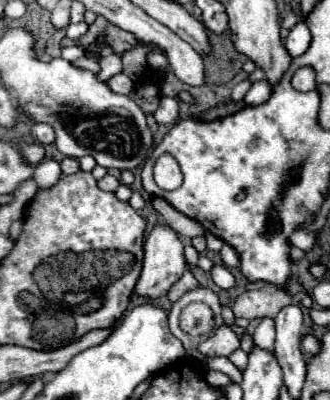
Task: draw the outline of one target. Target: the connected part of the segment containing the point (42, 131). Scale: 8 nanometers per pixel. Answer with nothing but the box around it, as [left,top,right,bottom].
[31,123,55,145]

